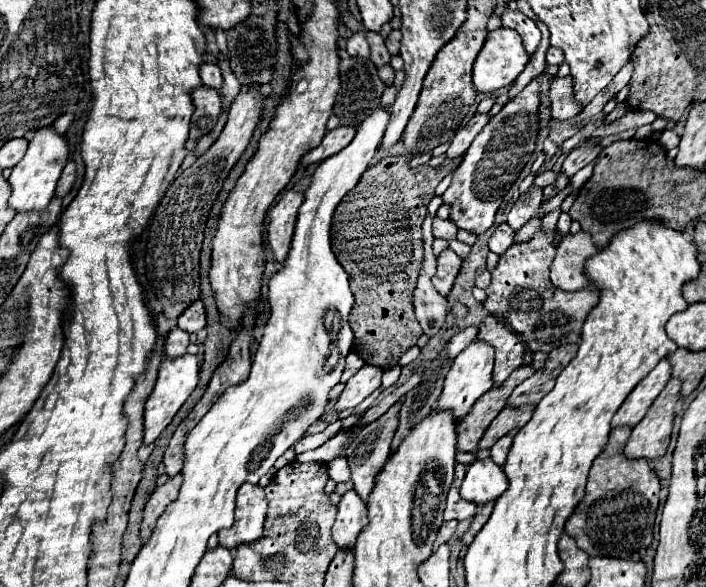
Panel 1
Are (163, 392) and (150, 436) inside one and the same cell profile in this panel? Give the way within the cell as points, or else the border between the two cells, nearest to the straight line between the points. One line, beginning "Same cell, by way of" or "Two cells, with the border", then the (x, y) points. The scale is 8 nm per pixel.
Same cell, by way of (164, 407)

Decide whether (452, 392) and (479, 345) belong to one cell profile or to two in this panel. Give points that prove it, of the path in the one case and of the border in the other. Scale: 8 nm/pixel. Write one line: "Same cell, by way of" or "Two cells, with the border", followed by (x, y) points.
Same cell, by way of (453, 390)

